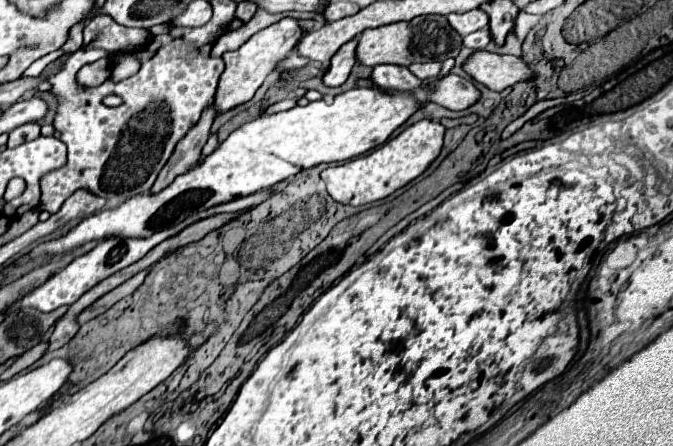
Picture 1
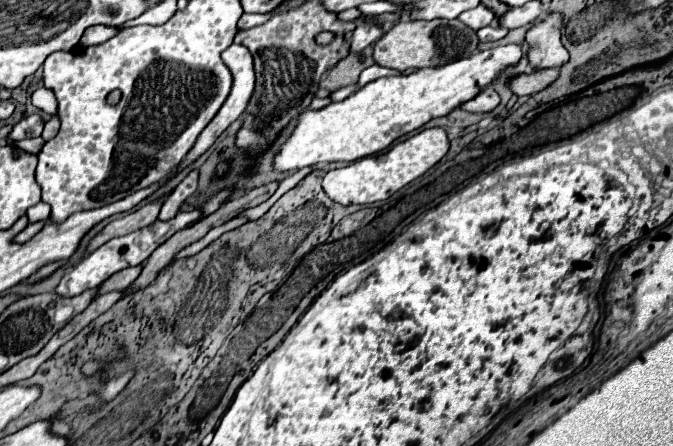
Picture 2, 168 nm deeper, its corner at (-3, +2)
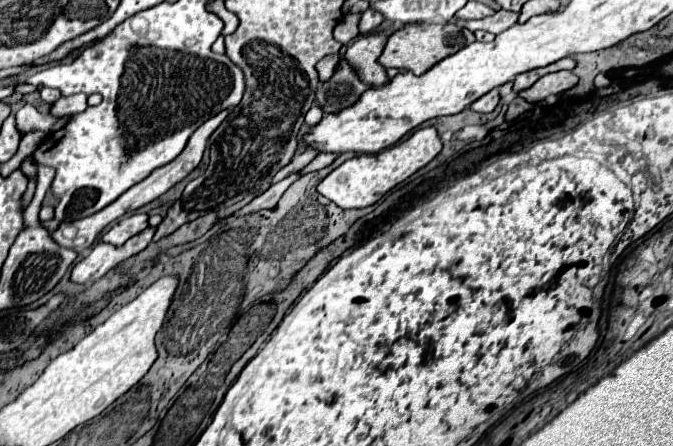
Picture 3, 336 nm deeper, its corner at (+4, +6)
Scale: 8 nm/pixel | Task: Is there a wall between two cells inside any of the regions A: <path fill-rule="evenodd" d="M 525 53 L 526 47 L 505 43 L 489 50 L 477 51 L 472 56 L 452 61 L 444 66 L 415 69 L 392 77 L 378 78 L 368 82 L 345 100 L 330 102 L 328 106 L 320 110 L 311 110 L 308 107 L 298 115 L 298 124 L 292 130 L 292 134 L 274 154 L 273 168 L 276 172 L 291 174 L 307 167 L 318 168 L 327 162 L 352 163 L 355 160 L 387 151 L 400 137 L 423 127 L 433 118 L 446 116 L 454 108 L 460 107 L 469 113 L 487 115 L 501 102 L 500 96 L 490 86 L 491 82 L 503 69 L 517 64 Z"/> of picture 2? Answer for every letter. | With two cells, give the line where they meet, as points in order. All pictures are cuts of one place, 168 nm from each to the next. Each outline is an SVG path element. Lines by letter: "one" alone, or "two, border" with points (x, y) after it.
A: two, border (489, 85), (481, 88), (471, 98), (463, 101), (460, 106)

